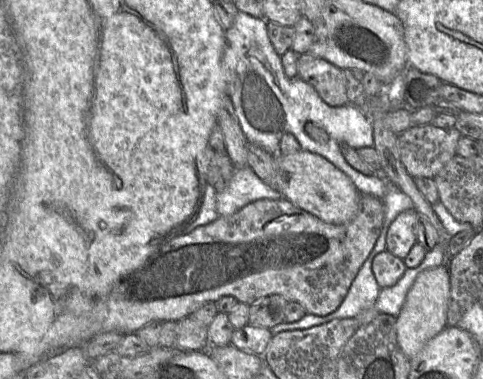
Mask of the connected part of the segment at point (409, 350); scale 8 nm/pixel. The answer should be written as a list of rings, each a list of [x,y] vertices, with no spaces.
[[[446,264],[420,272],[409,289],[396,317],[397,340],[404,354],[411,359],[434,336],[447,326],[450,280]]]

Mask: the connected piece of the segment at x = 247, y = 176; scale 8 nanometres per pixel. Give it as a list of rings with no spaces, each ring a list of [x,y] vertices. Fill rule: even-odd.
[[[250,166],[235,169],[228,187],[217,192],[219,216],[231,215],[260,199],[278,200],[281,193],[264,183]]]

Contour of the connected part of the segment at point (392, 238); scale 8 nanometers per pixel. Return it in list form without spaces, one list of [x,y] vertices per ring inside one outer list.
[[[415,208],[401,212],[390,224],[386,237],[386,250],[404,259],[416,243]]]

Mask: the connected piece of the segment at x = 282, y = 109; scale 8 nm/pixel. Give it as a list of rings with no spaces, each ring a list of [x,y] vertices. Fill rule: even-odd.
[[[238,11],[233,25],[225,30],[225,49],[222,57],[222,65],[227,79],[227,95],[232,100],[239,124],[248,142],[252,142],[267,152],[275,155],[279,151],[280,140],[285,133],[291,133],[305,151],[319,154],[332,161],[332,164],[344,172],[353,182],[361,194],[369,194],[383,199],[387,190],[385,178],[375,175],[367,176],[350,166],[345,160],[340,144],[346,143],[353,149],[373,147],[374,137],[372,123],[358,107],[346,104],[333,107],[326,104],[317,91],[299,77],[288,78],[282,66],[281,56],[275,51],[267,30],[267,21],[264,18],[253,17],[245,12]],[[311,124],[325,132],[328,140],[316,141],[306,131],[306,125]]]

